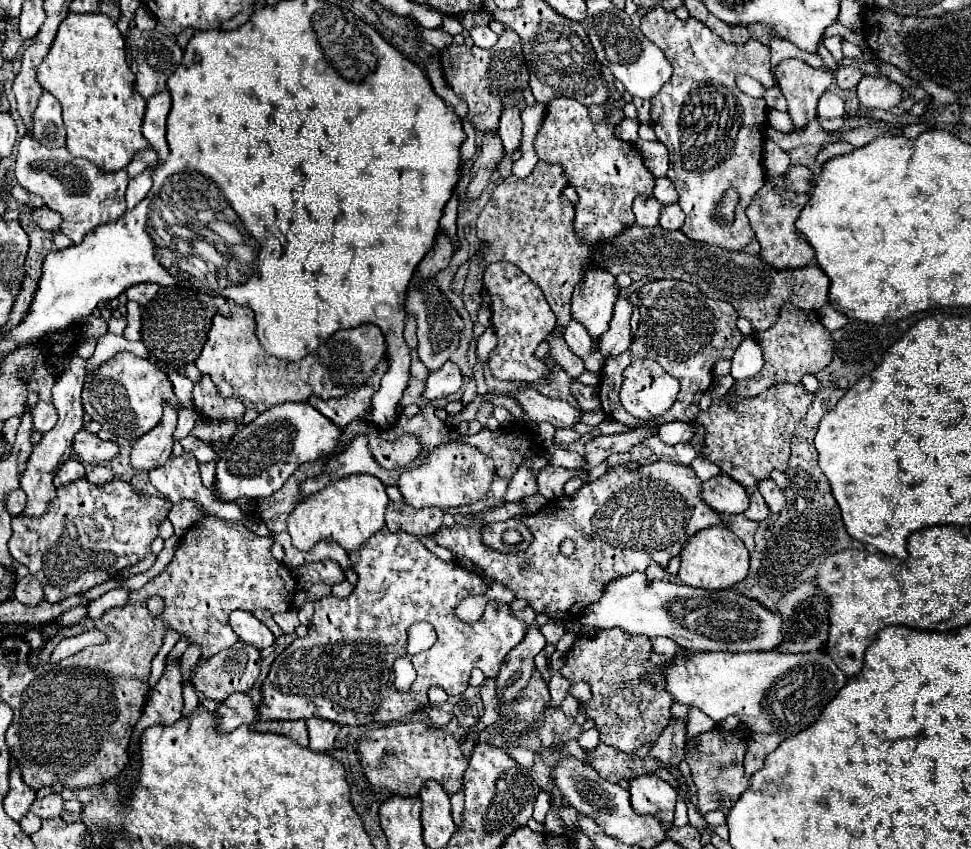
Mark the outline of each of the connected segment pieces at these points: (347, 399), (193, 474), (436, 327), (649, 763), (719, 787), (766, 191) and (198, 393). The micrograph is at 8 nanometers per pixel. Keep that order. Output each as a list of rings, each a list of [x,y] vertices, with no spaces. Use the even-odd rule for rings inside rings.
[[[386,360],[380,364],[374,372],[374,376],[370,376],[370,380],[356,392],[356,398],[352,396],[342,396],[342,398],[330,398],[330,400],[322,400],[312,396],[308,402],[322,412],[326,418],[330,418],[338,428],[344,428],[346,424],[350,424],[352,420],[366,416],[370,412],[370,398],[372,394],[380,388],[380,378],[386,370]],[[380,370],[380,372],[378,372]]]
[[[184,454],[184,456],[170,456],[170,460],[163,466],[150,470],[150,482],[152,486],[166,498],[170,498],[172,502],[180,502],[184,498],[188,500],[196,500],[198,504],[204,506],[204,510],[212,516],[218,516],[222,520],[234,520],[234,522],[240,522],[244,512],[238,508],[238,504],[234,502],[220,502],[212,496],[212,492],[202,484],[200,480],[199,463],[194,454]]]
[[[436,278],[412,282],[406,296],[406,314],[416,318],[416,334],[418,334],[418,356],[428,370],[440,368],[450,354],[456,350],[460,342],[460,332],[464,330],[464,320],[458,310],[450,304],[450,300],[442,294]]]
[[[598,744],[594,750],[586,750],[588,764],[596,768],[596,772],[606,778],[608,782],[622,782],[626,778],[636,778],[642,774],[656,772],[660,768],[666,768],[666,764],[658,764],[654,756],[638,758],[632,752],[624,754],[616,748],[610,748],[606,744]]]
[[[714,728],[710,732],[704,732],[698,736],[698,752],[686,748],[686,762],[692,772],[692,780],[698,788],[698,810],[700,814],[706,814],[710,810],[722,810],[730,812],[734,800],[748,788],[748,780],[744,776],[744,750],[746,750],[746,740],[748,732],[736,728],[736,730],[720,730]]]
[[[768,184],[760,188],[760,192],[752,198],[750,206],[746,208],[746,216],[750,218],[750,226],[756,234],[756,240],[760,242],[760,258],[770,264],[776,270],[794,270],[802,268],[814,262],[814,248],[808,240],[800,236],[794,222],[800,216],[802,208],[808,204],[810,194],[794,194],[792,190],[784,192],[772,192]]]
[[[202,376],[192,390],[194,408],[198,414],[210,420],[236,420],[238,416],[244,416],[246,406],[238,400],[222,400],[210,382],[208,376]]]

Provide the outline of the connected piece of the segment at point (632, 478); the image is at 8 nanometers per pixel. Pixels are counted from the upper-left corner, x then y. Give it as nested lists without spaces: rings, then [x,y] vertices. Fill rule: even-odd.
[[[656,460],[652,464],[644,464],[634,470],[628,466],[614,466],[602,478],[590,484],[584,484],[576,492],[576,496],[566,498],[562,496],[551,500],[542,510],[524,516],[522,522],[534,536],[526,552],[504,554],[482,544],[482,534],[476,532],[474,520],[468,526],[462,526],[462,524],[454,524],[452,528],[442,526],[434,534],[434,542],[438,546],[450,548],[458,558],[464,556],[472,560],[478,568],[484,570],[488,578],[510,588],[516,598],[526,600],[536,612],[544,612],[554,620],[570,620],[570,618],[576,618],[578,612],[582,612],[582,608],[594,604],[594,600],[600,600],[602,588],[606,588],[610,580],[618,580],[622,576],[628,576],[630,572],[644,572],[650,564],[658,564],[666,568],[670,558],[682,552],[682,548],[686,546],[686,538],[690,540],[696,532],[722,524],[722,518],[718,520],[718,512],[702,504],[700,486],[702,486],[702,480],[698,480],[692,466],[682,466],[682,464],[664,462],[664,460]],[[570,534],[574,534],[576,550],[572,556],[564,556],[558,546]]]

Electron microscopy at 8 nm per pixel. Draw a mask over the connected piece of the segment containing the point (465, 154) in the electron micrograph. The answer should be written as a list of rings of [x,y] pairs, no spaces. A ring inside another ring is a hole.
[[[468,118],[462,120],[462,128],[466,132],[466,140],[460,146],[460,162],[464,164],[464,162],[472,160],[472,156],[476,156],[476,142],[474,142],[476,140],[476,134],[474,134],[474,126],[470,124]]]

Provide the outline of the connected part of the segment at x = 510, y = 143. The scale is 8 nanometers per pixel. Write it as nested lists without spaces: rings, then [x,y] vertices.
[[[504,108],[502,110],[498,136],[502,140],[504,154],[512,156],[514,150],[518,150],[520,138],[522,138],[522,120],[520,120],[520,110],[518,108]]]

